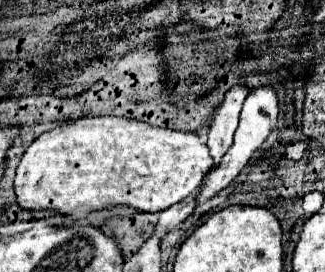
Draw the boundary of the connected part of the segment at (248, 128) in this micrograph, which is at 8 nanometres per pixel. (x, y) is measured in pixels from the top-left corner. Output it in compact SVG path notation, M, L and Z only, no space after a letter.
M257 88L257 90L251 90L249 96L245 98L245 104L243 104L243 112L241 112L241 120L239 120L239 128L235 132L235 142L231 146L231 150L227 150L227 154L223 156L223 162L221 166L217 166L215 170L211 170L207 176L205 176L205 186L199 194L199 200L197 204L203 204L207 202L209 198L213 198L217 192L221 192L241 170L243 166L249 162L249 158L253 156L253 152L265 142L265 138L271 134L271 130L275 128L277 124L277 116L279 116L279 106L277 106L277 94L273 88Z

